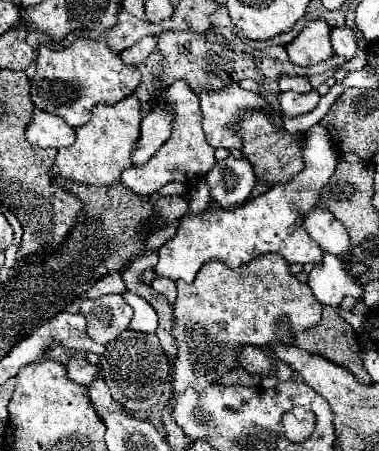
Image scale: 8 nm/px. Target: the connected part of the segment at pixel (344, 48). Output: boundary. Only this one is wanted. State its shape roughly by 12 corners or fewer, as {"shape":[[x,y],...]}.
{"shape":[[349,26],[333,28],[337,56],[349,60],[357,52],[357,34]]}

